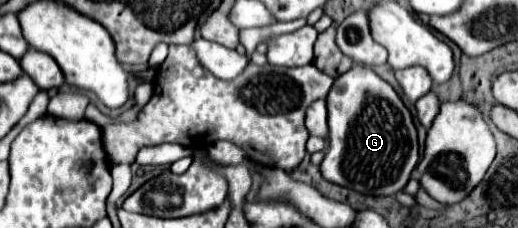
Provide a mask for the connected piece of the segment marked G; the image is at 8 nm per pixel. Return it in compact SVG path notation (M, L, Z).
M353 65L347 73L339 75L327 95L329 109L329 149L321 163L321 173L327 181L349 187L363 195L395 195L403 191L411 179L411 171L417 165L417 129L411 111L403 105L397 91L383 81L371 67Z

